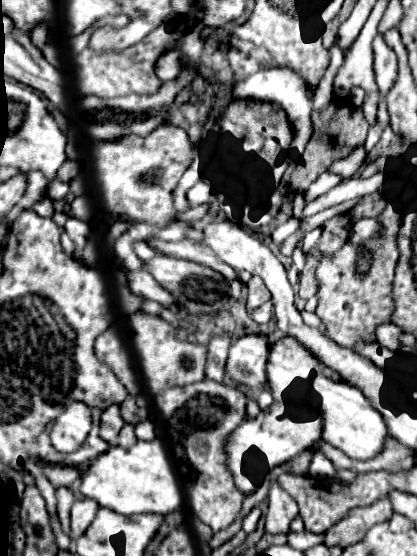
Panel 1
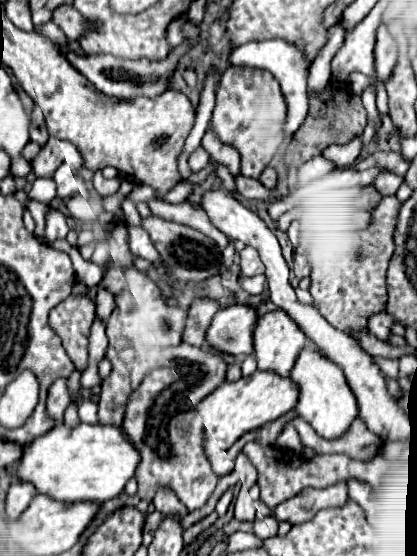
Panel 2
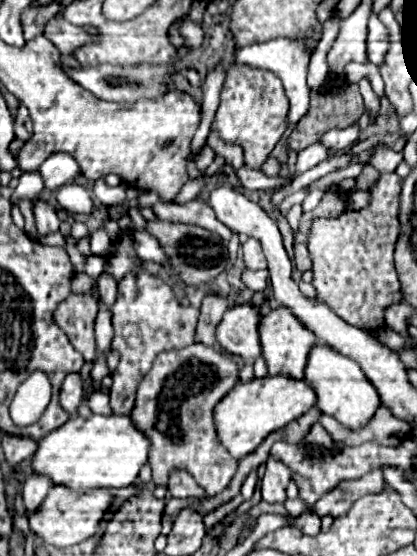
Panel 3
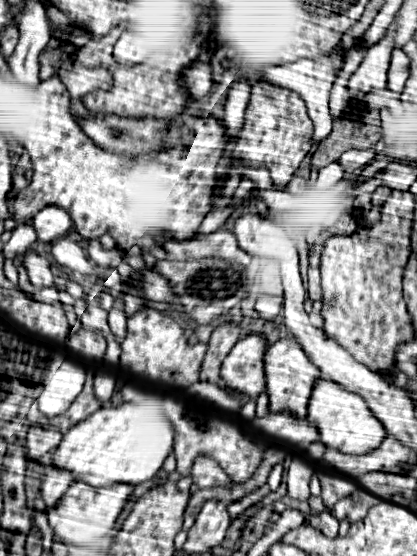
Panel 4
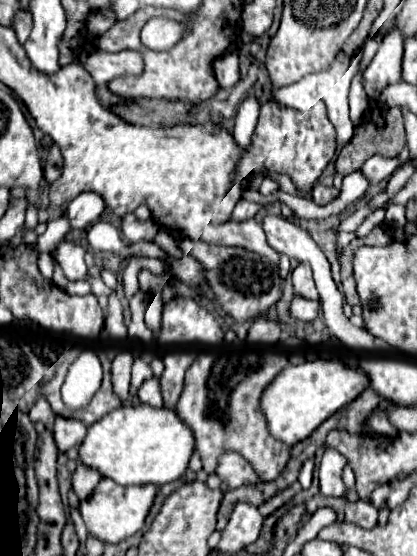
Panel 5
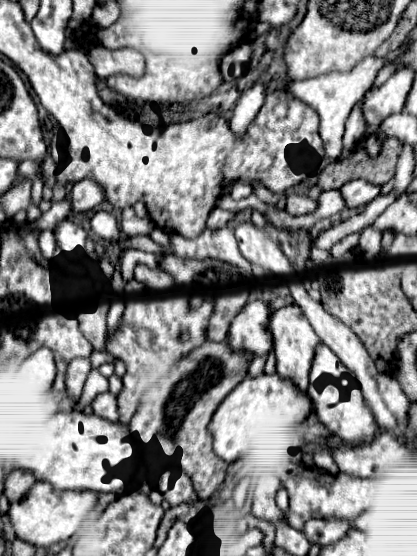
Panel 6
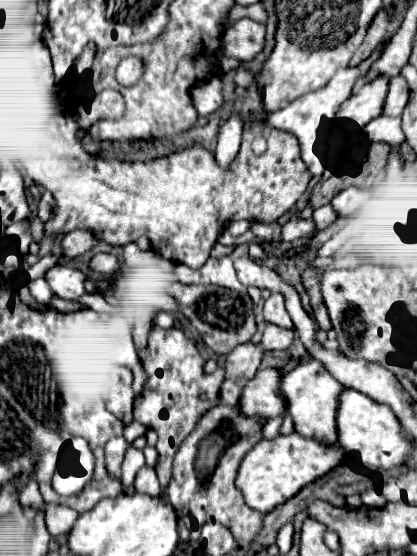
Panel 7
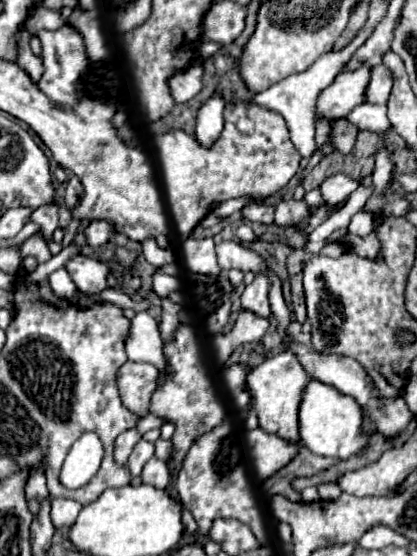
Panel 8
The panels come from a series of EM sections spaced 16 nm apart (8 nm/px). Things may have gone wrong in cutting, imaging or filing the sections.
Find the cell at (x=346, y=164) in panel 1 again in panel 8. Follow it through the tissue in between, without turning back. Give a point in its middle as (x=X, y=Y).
(x=338, y=189)

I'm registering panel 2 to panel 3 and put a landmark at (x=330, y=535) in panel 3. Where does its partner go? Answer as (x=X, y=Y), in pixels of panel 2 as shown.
(x=286, y=542)

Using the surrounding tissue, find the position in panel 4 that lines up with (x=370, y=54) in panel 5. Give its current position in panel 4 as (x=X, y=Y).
(x=355, y=62)

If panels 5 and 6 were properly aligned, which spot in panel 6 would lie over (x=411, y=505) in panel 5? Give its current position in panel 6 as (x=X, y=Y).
(x=346, y=546)

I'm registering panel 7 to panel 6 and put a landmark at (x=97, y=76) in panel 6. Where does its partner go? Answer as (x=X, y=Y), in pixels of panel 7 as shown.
(x=81, y=130)

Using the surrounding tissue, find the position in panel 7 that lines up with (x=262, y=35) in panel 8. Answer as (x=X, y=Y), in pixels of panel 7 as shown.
(x=283, y=53)

